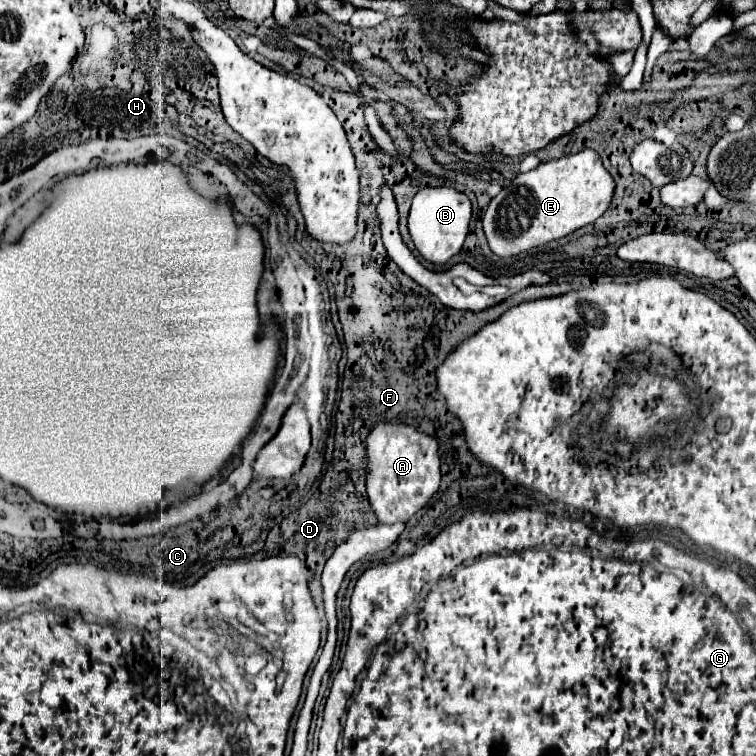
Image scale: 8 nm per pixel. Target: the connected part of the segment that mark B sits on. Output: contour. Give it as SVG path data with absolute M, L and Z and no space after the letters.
M425 187L413 197L409 211L409 235L421 257L433 265L445 265L461 251L469 231L469 219L471 201L463 193L455 191L453 187Z

